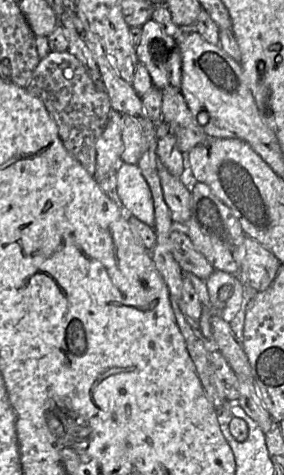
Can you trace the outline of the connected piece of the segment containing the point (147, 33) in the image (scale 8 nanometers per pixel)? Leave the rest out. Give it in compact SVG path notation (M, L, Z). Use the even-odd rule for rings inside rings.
M152 19L141 29L141 39L135 48L136 56L146 67L154 87L159 90L168 86L180 89L182 58L176 40L166 34Z

